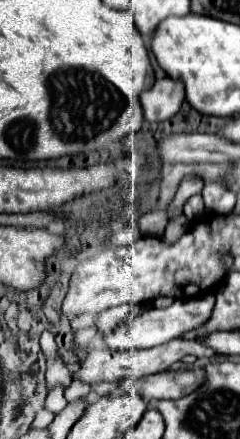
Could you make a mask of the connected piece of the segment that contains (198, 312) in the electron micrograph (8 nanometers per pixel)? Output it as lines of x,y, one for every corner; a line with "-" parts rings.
199,295
199,297
191,297
191,299
177,299
171,307
167,309
155,309
155,307
147,307
143,313
139,315
129,315
119,327
115,327
111,333
103,335
103,343
109,349
143,349
143,347
155,347
155,345
163,345
171,339
177,339
183,331
189,331
197,325
201,325
203,321
207,321
209,313
211,313
211,305
215,305
215,297
213,295

